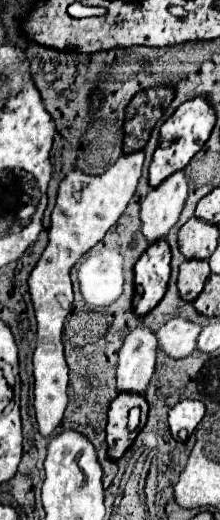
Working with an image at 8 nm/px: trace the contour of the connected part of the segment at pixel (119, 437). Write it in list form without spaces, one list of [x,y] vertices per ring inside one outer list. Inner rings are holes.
[[[118,394],[116,400],[110,404],[108,410],[108,426],[106,426],[106,444],[108,444],[108,458],[110,460],[118,460],[134,442],[134,438],[138,436],[140,428],[146,422],[146,414],[148,414],[148,404],[144,400],[144,396],[138,394]],[[132,408],[140,408],[142,416],[140,416],[140,424],[136,426],[136,430],[128,430],[128,414]]]

